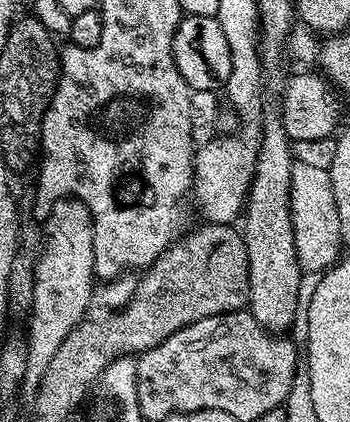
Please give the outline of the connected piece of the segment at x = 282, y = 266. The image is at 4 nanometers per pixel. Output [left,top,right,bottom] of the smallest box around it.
[241,116,305,335]

